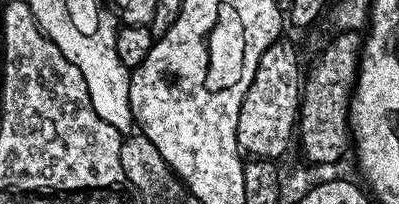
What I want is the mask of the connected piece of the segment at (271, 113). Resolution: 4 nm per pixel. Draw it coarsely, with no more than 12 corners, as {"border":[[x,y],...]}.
{"border":[[275,41],[245,91],[237,143],[255,159],[292,144],[301,100],[295,45]]}

